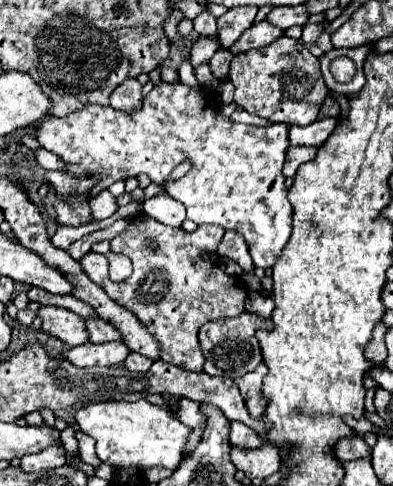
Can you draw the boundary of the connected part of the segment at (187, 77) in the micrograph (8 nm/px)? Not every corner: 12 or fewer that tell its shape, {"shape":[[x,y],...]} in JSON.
{"shape":[[189,59],[179,65],[179,79],[189,85],[199,85],[193,77],[193,65]]}

